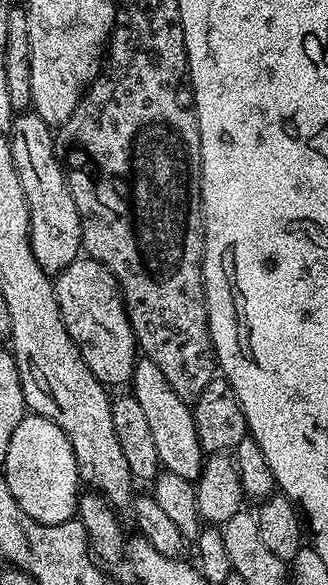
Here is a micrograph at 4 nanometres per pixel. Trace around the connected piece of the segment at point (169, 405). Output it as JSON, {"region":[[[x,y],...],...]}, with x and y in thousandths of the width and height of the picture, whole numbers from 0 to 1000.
{"region":[[[427,610],[418,612],[415,629],[396,650],[396,674],[421,685],[457,726],[457,742],[470,745],[470,762],[482,768],[491,800],[518,809],[543,809],[543,815],[579,821],[610,817],[616,797],[616,766],[610,749],[591,733],[585,696],[558,689],[518,665],[518,651],[494,639],[494,631],[470,624],[470,617]]]}

